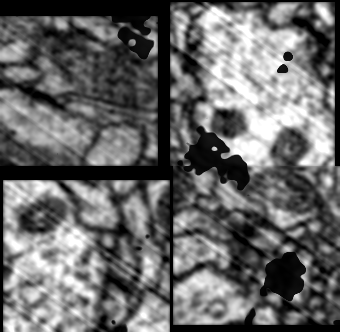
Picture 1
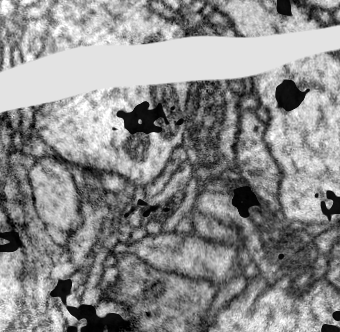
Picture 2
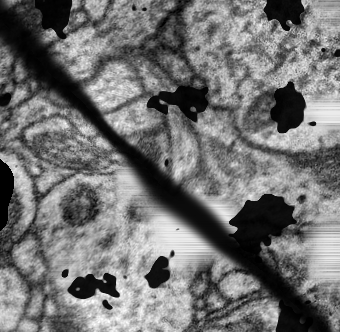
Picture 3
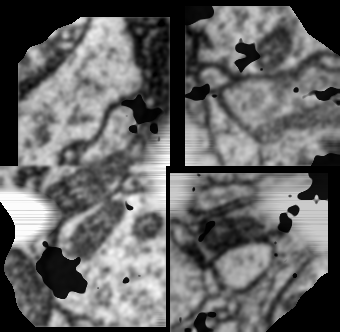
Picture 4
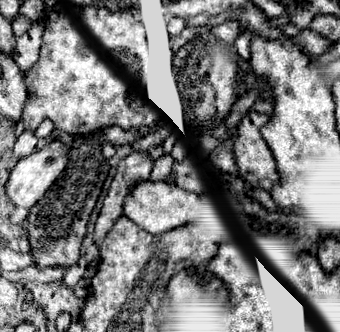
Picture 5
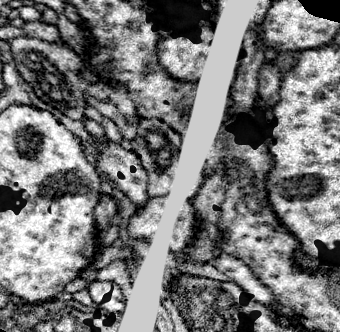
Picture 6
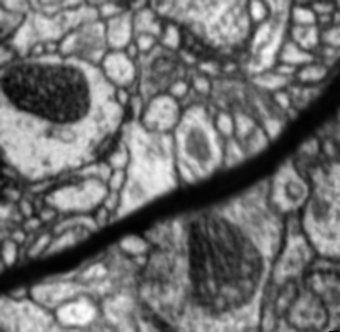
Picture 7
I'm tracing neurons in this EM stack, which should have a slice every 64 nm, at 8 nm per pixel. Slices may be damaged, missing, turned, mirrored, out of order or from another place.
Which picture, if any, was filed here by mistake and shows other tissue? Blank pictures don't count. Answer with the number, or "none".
7

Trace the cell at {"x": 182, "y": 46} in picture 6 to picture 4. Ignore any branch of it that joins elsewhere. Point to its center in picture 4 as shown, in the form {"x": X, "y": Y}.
{"x": 125, "y": 120}

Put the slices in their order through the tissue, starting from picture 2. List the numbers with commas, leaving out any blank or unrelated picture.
2, 4, 5, 1, 3, 6

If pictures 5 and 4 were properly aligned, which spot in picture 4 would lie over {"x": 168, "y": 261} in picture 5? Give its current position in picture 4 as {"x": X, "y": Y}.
{"x": 269, "y": 113}

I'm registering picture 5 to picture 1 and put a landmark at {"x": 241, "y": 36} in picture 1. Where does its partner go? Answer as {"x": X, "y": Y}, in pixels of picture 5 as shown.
{"x": 48, "y": 81}

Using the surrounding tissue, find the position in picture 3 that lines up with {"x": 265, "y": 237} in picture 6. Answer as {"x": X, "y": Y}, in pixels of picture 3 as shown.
{"x": 259, "y": 182}

